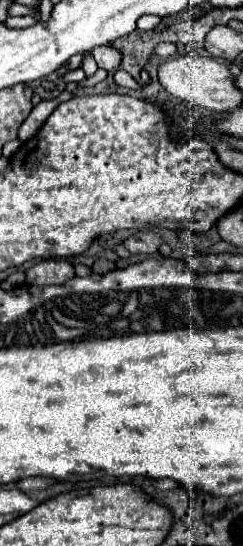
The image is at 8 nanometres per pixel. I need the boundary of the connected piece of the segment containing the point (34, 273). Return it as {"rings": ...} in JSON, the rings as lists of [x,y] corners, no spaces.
{"rings":[[[43,260],[26,272],[25,283],[39,287],[65,284],[73,276],[75,276],[75,270],[69,260]]]}

